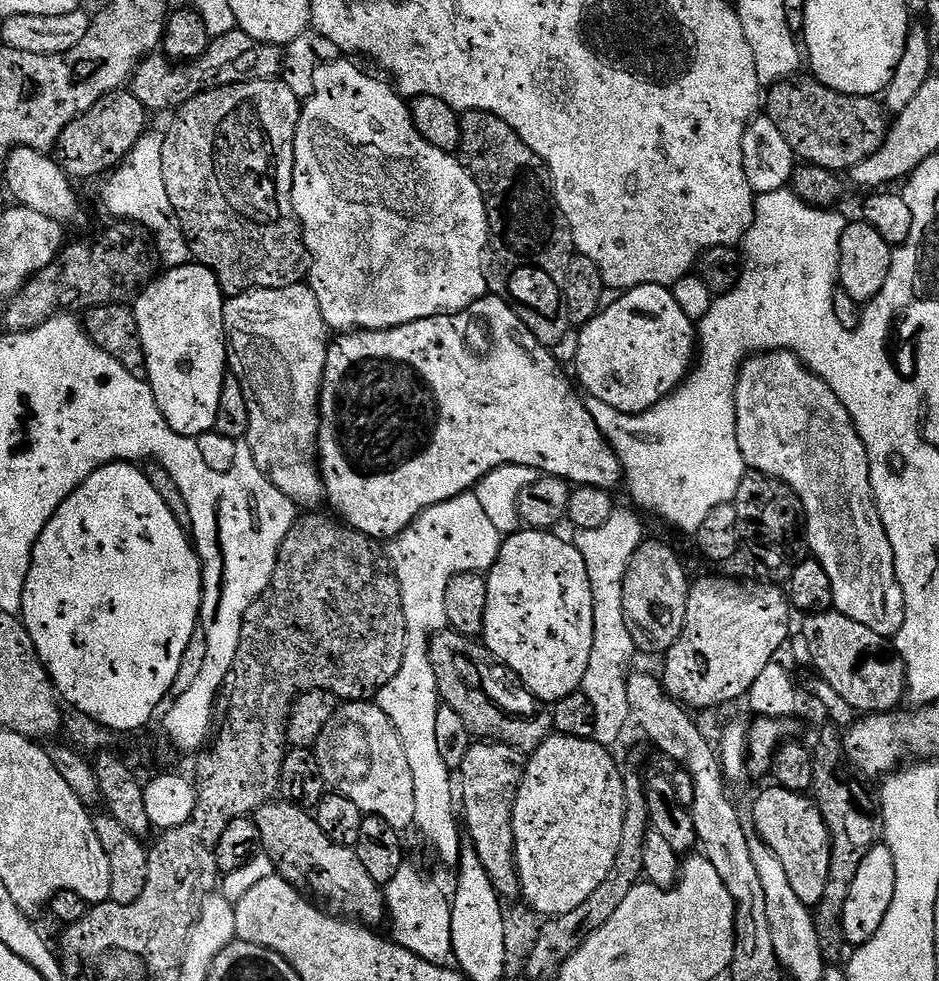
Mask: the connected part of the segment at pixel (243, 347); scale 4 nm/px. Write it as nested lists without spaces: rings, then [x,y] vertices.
[[[307,283],[285,288],[254,288],[224,301],[224,332],[228,335],[228,372],[238,378],[246,394],[250,426],[246,439],[257,468],[300,510],[316,510],[325,503],[324,480],[320,476],[316,440],[320,436],[320,387],[324,381],[325,358],[330,329],[322,318],[318,298]]]

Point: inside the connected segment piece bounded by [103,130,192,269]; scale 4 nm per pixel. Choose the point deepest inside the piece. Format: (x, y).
(135, 193)

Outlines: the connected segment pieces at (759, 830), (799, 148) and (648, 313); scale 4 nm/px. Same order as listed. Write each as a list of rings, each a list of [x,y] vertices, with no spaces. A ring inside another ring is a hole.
[[[779,786],[771,787],[752,804],[750,819],[756,827],[755,835],[760,836],[774,854],[778,854],[790,878],[790,886],[794,886],[794,894],[798,894],[804,904],[818,905],[822,902],[822,894],[826,894],[826,878],[830,878],[832,839],[828,827],[811,795]]]
[[[808,74],[789,76],[771,85],[766,92],[766,114],[782,130],[782,138],[790,142],[792,153],[805,165],[837,174],[847,173],[858,162],[870,158],[888,136],[889,117],[876,103],[870,96],[847,96],[830,90]]]
[[[643,284],[637,288],[629,288],[620,296],[612,305],[609,303],[607,307],[596,313],[594,319],[589,320],[587,324],[579,329],[580,341],[576,344],[576,376],[575,379],[580,379],[579,387],[592,395],[591,399],[595,403],[603,406],[605,409],[613,412],[645,412],[653,408],[659,400],[666,398],[680,384],[684,382],[685,376],[688,375],[694,364],[694,357],[698,352],[698,328],[690,318],[686,318],[686,314],[678,307],[678,302],[674,302],[674,294],[671,287],[662,284]]]

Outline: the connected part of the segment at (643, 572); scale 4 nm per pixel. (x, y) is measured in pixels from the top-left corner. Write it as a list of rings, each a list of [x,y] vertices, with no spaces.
[[[648,538],[638,546],[626,570],[622,586],[622,606],[630,634],[641,653],[667,653],[682,634],[689,587],[690,575],[684,569],[679,554],[670,545]]]

